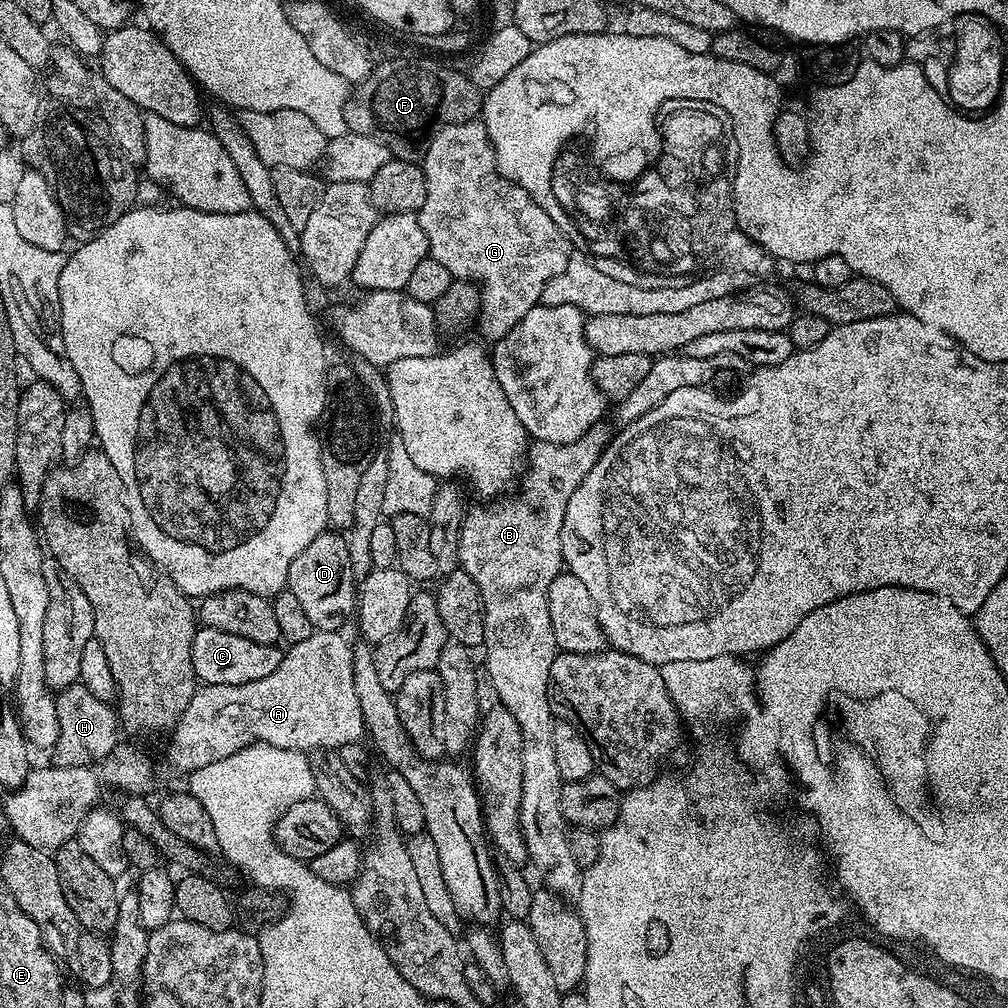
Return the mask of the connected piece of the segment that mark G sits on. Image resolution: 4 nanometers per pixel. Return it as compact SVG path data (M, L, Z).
M479 119L441 128L428 142L422 167L426 174L426 202L422 202L418 215L422 234L426 234L428 254L442 262L453 278L471 280L482 286L478 313L480 332L488 342L501 340L518 326L518 322L522 322L522 318L526 318L535 304L540 303L546 282L568 268L570 242L554 218L550 218L550 214L546 214L526 190L500 173L494 146L486 126Z

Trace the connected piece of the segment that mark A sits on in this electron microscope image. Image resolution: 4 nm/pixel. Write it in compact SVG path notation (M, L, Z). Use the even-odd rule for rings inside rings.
M313 631L310 638L306 638L306 642L298 642L291 645L284 652L282 662L278 662L278 670L274 670L274 674L268 675L266 678L258 678L258 682L246 682L242 686L218 686L217 684L205 684L197 687L194 698L190 698L190 706L186 706L186 710L176 720L174 727L171 729L172 737L168 740L168 760L183 774L190 774L194 770L202 766L208 766L215 762L226 758L230 754L234 754L242 748L255 745L259 742L261 745L274 748L284 747L286 750L294 750L295 752L311 753L311 748L316 750L337 750L344 743L354 743L363 741L366 736L366 727L364 725L364 715L362 714L362 706L358 702L358 694L354 690L354 658L352 657L353 645L348 644L348 640L344 634L340 632L321 632Z

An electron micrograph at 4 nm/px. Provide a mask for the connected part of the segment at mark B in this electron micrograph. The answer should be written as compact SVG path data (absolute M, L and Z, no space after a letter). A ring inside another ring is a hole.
M597 426L591 428L581 440L575 440L569 444L555 444L554 442L542 442L541 440L535 441L526 453L526 467L522 473L522 479L519 481L518 491L515 494L509 495L507 498L501 499L499 502L485 503L488 504L485 508L476 508L473 512L471 509L471 511L465 515L464 524L461 527L460 545L458 546L459 567L463 569L466 574L470 574L470 577L478 584L478 590L481 591L485 622L485 636L482 648L483 651L488 651L487 683L488 680L492 683L492 688L496 691L495 699L506 710L510 710L510 714L514 714L514 719L518 722L518 727L522 729L522 802L520 803L520 828L524 832L524 841L528 847L528 858L531 867L536 867L537 870L544 875L543 883L548 889L565 898L579 897L580 887L582 886L582 869L578 866L578 862L574 862L574 858L570 854L570 842L568 841L570 825L562 814L562 802L560 801L562 781L560 779L560 771L558 770L558 761L554 759L554 726L556 725L558 716L554 711L553 697L550 695L550 666L554 662L558 647L554 638L554 629L550 622L550 611L547 605L547 588L550 586L550 582L553 582L555 576L560 574L565 567L564 519L566 518L566 506L570 506L570 498L573 496L574 490L578 490L578 486L582 486L582 478L586 478L586 474L590 474L590 470L596 465L598 458L604 453L604 449L607 448L609 439L610 432L607 432L604 426Z

